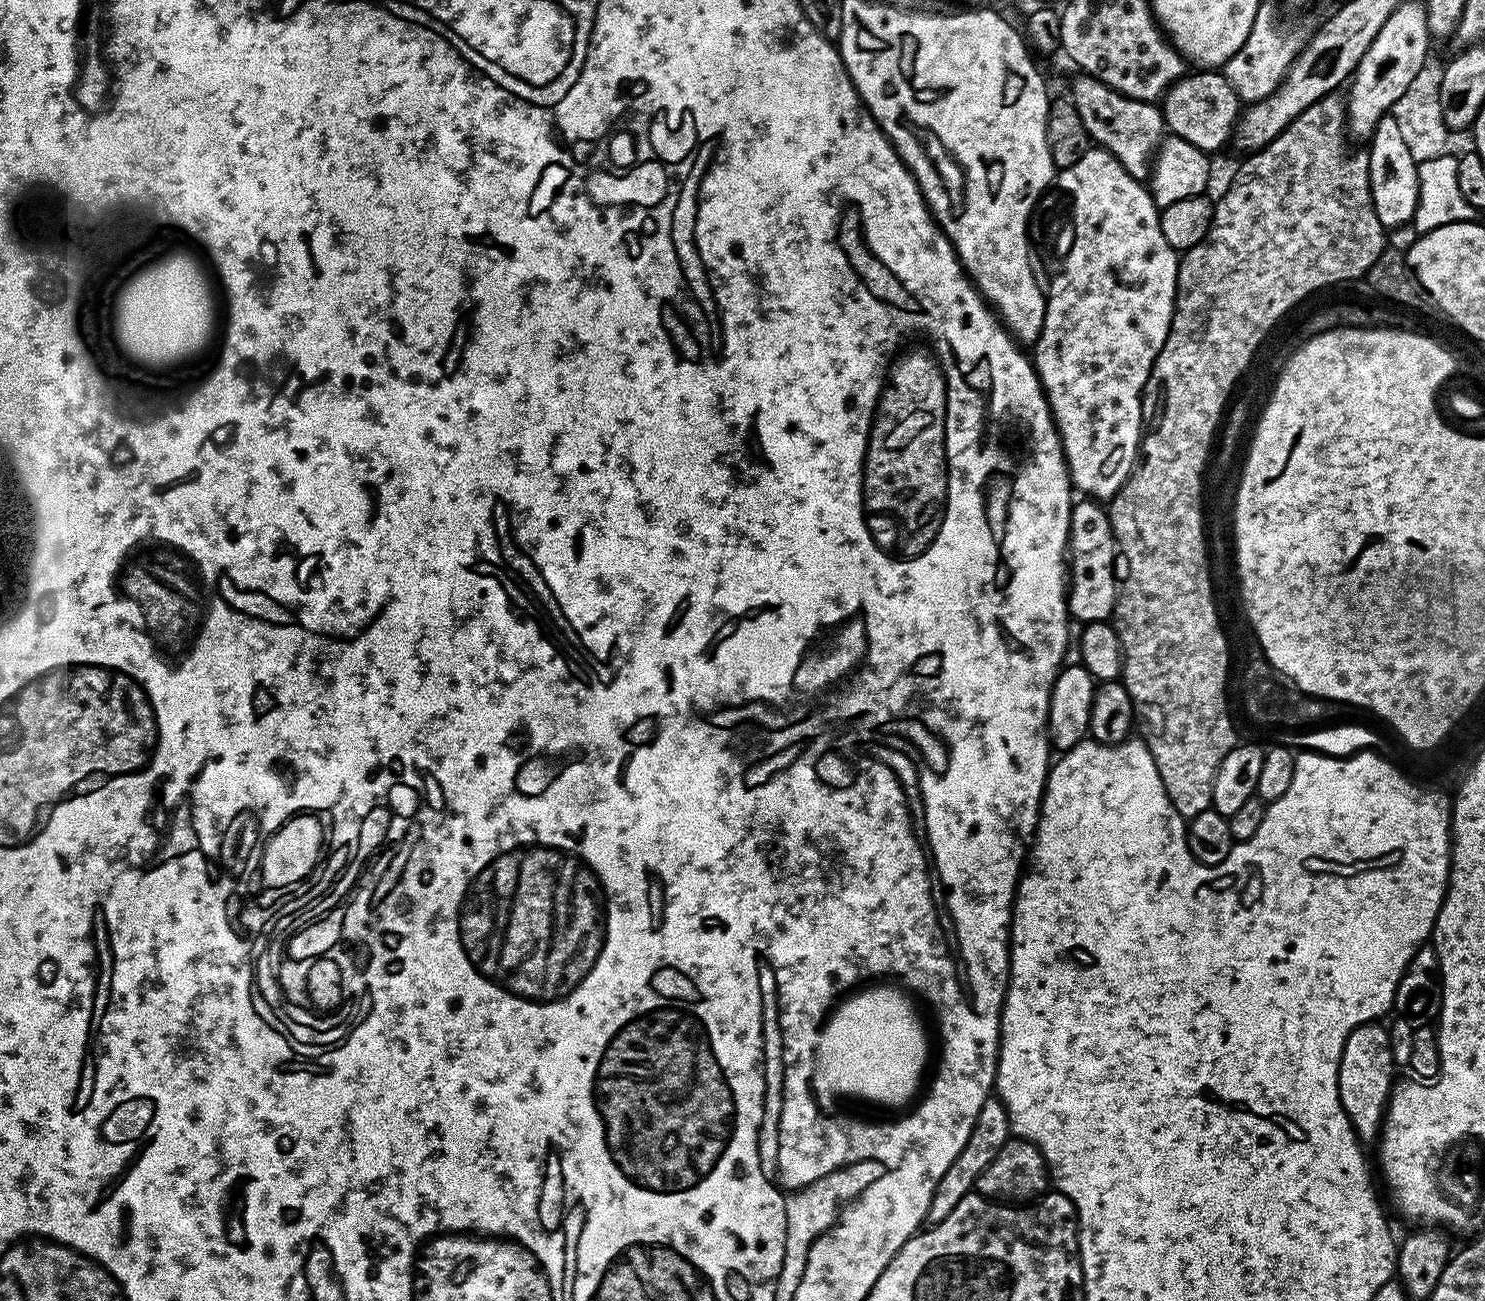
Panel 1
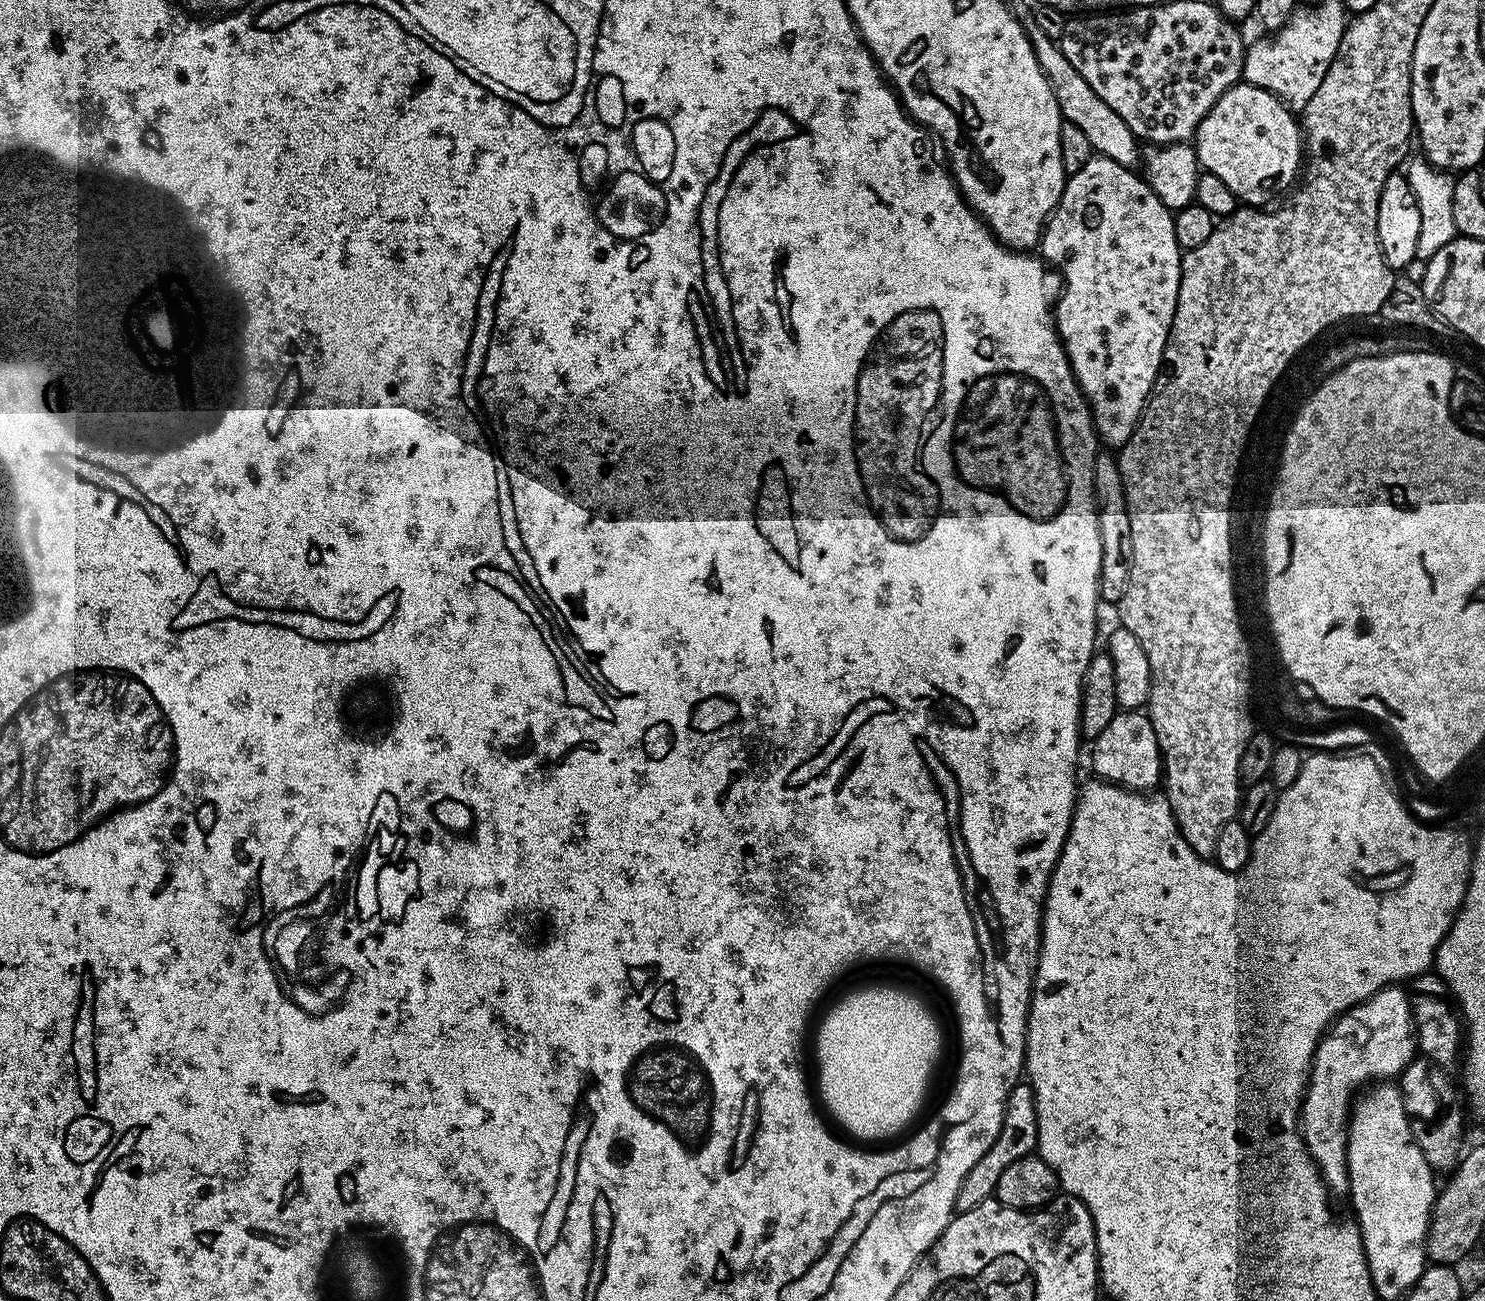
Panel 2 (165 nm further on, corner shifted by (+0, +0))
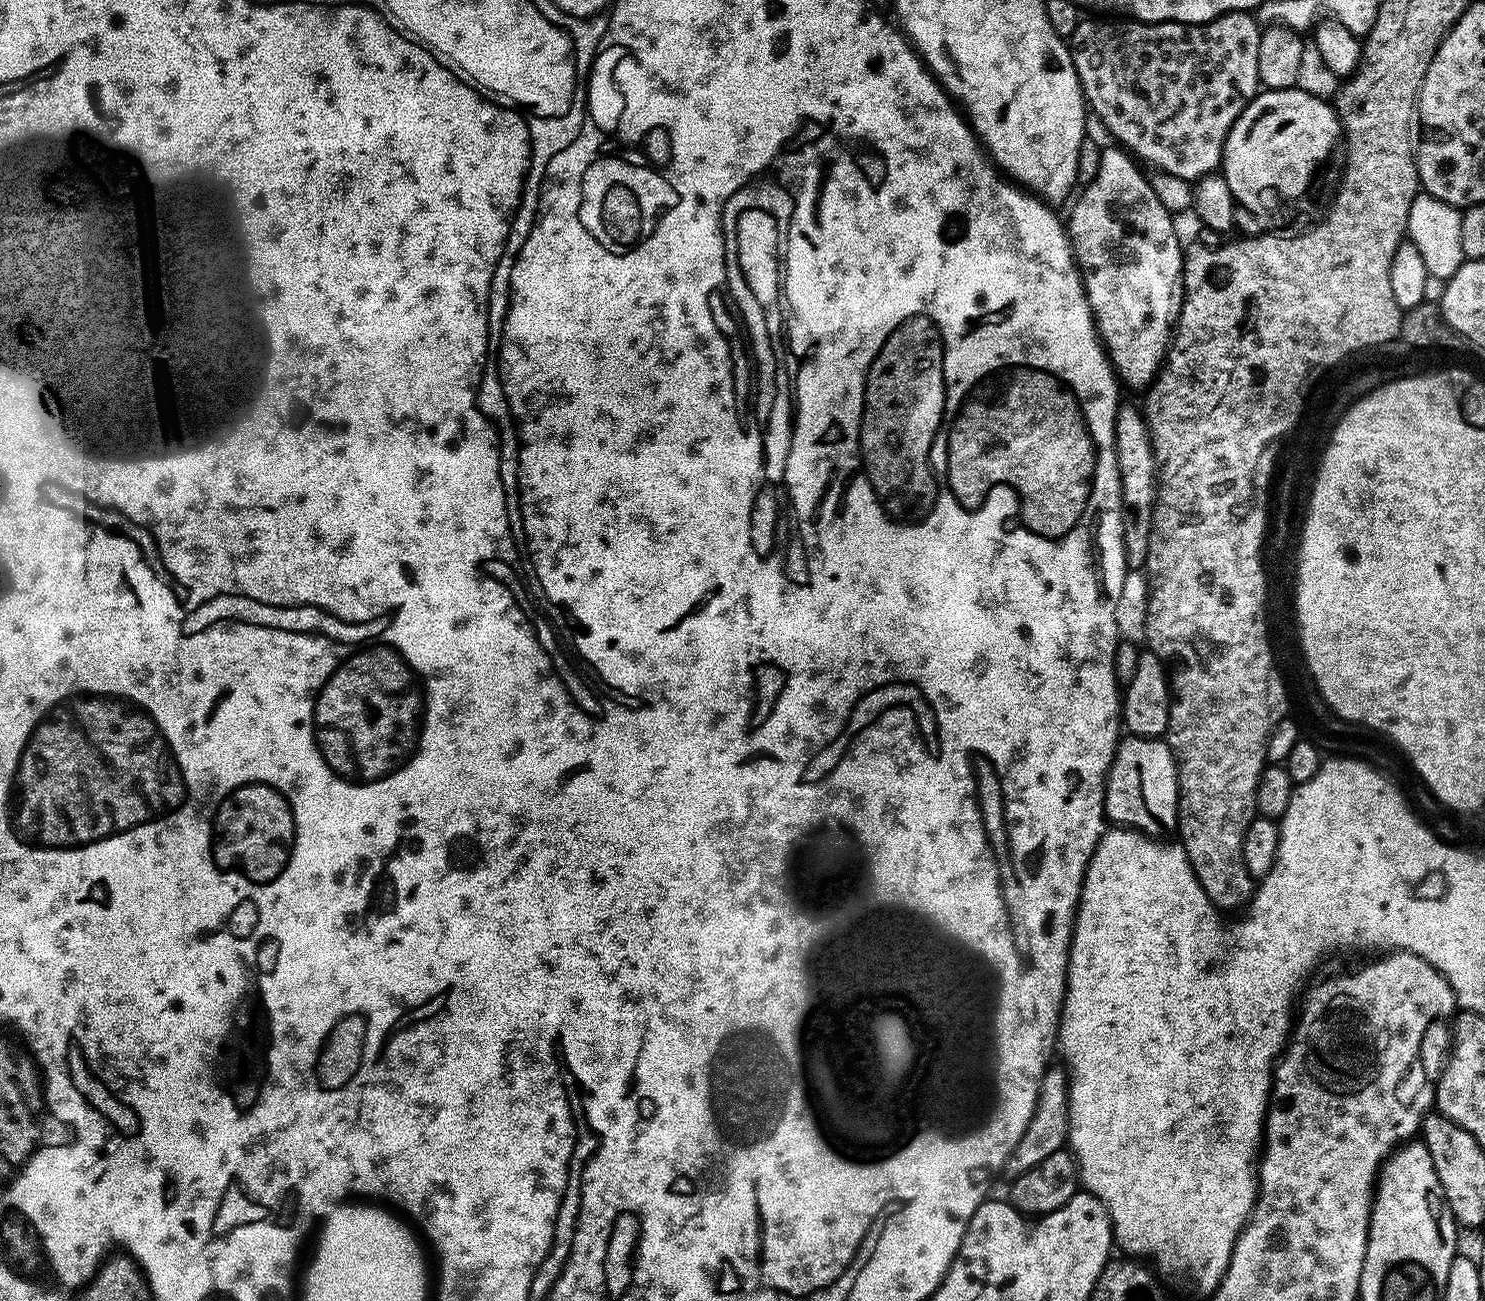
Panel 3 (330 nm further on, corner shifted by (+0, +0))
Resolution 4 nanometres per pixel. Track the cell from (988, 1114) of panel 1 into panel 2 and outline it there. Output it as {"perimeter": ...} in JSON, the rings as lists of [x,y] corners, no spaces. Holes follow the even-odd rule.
{"perimeter":[[[1018,1082],[1012,1087],[1004,1103],[1002,1130],[998,1130],[998,1138],[994,1138],[990,1150],[986,1150],[986,1154],[982,1154],[982,1158],[978,1158],[978,1162],[974,1162],[974,1166],[970,1166],[970,1174],[966,1174],[966,1178],[958,1190],[956,1212],[974,1210],[974,1206],[993,1199],[996,1195],[998,1178],[1002,1178],[1006,1166],[1018,1162],[1018,1158],[1033,1155],[1036,1152],[1037,1138],[1038,1118],[1036,1117],[1036,1103],[1032,1097],[1032,1085],[1027,1082]]]}

